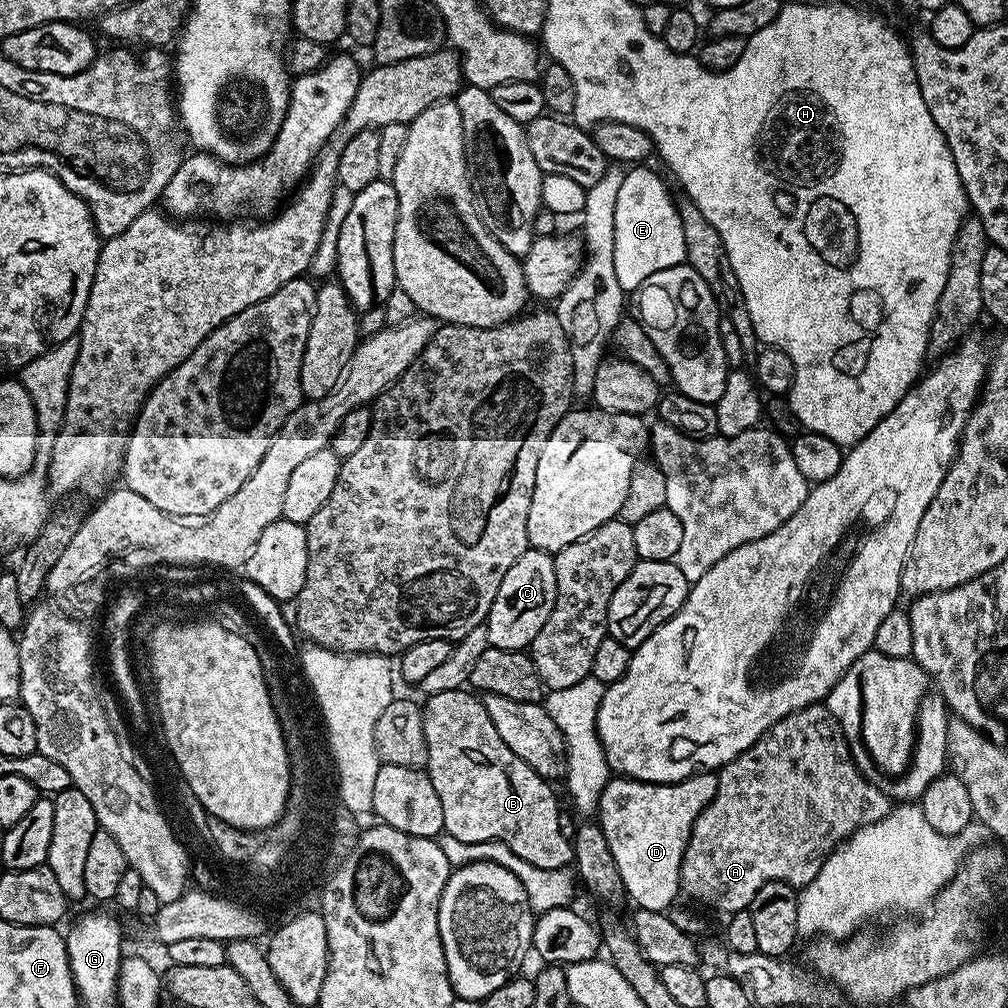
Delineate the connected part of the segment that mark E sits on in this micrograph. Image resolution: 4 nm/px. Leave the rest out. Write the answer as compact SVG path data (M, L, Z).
M648 166L629 167L622 178L614 211L614 269L620 287L625 294L635 293L650 274L670 270L687 259L680 209L677 201L672 201L663 178Z

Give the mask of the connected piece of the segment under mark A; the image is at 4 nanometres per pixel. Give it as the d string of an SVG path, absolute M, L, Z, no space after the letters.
M823 703L799 708L796 712L791 712L789 716L779 720L769 732L765 732L764 737L753 748L748 748L742 754L738 754L738 758L734 758L729 764L725 764L723 768L719 769L718 790L706 806L706 810L702 810L702 814L698 814L684 851L680 867L680 887L683 895L685 897L688 895L690 899L697 900L700 904L709 904L716 912L731 914L751 909L754 894L758 894L758 890L771 880L781 880L797 890L804 888L810 882L814 882L818 870L822 870L826 858L837 846L844 843L848 837L853 836L862 826L886 818L888 811L890 811L890 801L886 793L864 779L864 775L853 764L851 756L848 755L848 742L844 739L844 730L831 710Z

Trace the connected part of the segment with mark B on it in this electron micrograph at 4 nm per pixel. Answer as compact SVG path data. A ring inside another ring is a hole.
M464 688L442 690L442 694L434 694L423 701L422 711L428 751L426 771L442 801L444 832L458 838L458 842L471 844L501 840L518 854L518 858L526 858L530 866L542 866L542 870L568 868L573 863L572 841L562 838L558 827L562 804L552 793L553 785L530 770L530 766L502 742L498 730L494 730L494 722L490 722L490 714L486 714L483 699Z

